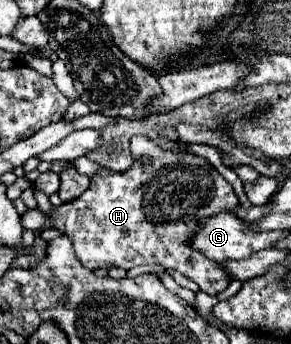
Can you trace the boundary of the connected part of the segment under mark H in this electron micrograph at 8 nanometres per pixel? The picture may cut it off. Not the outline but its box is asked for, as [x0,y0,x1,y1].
[48,135,238,295]

